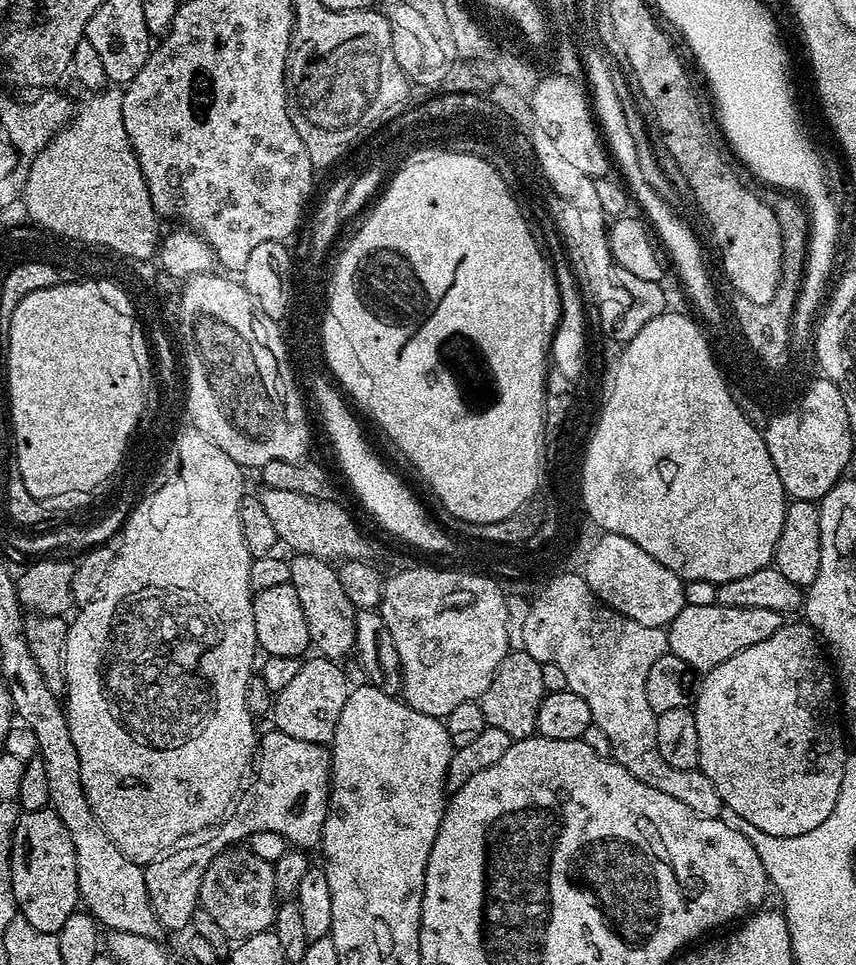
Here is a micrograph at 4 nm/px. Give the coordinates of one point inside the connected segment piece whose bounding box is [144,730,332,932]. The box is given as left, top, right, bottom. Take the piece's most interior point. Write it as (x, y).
(289, 795)

